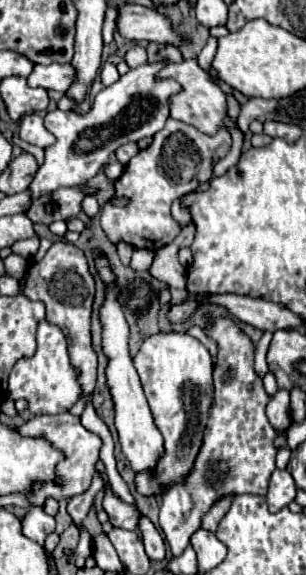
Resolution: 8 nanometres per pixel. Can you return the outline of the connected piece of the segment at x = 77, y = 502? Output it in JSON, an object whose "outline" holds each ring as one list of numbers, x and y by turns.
{"outline":[[96,475,88,491,84,491,84,493,80,493,80,495,76,495,76,497,70,499,70,503,68,503,68,513,72,515,74,523,82,523,82,519,86,517,88,509,90,509,92,503,94,503,94,497,96,497,96,493,98,493,100,489,102,489,102,479,98,479,98,475]]}

